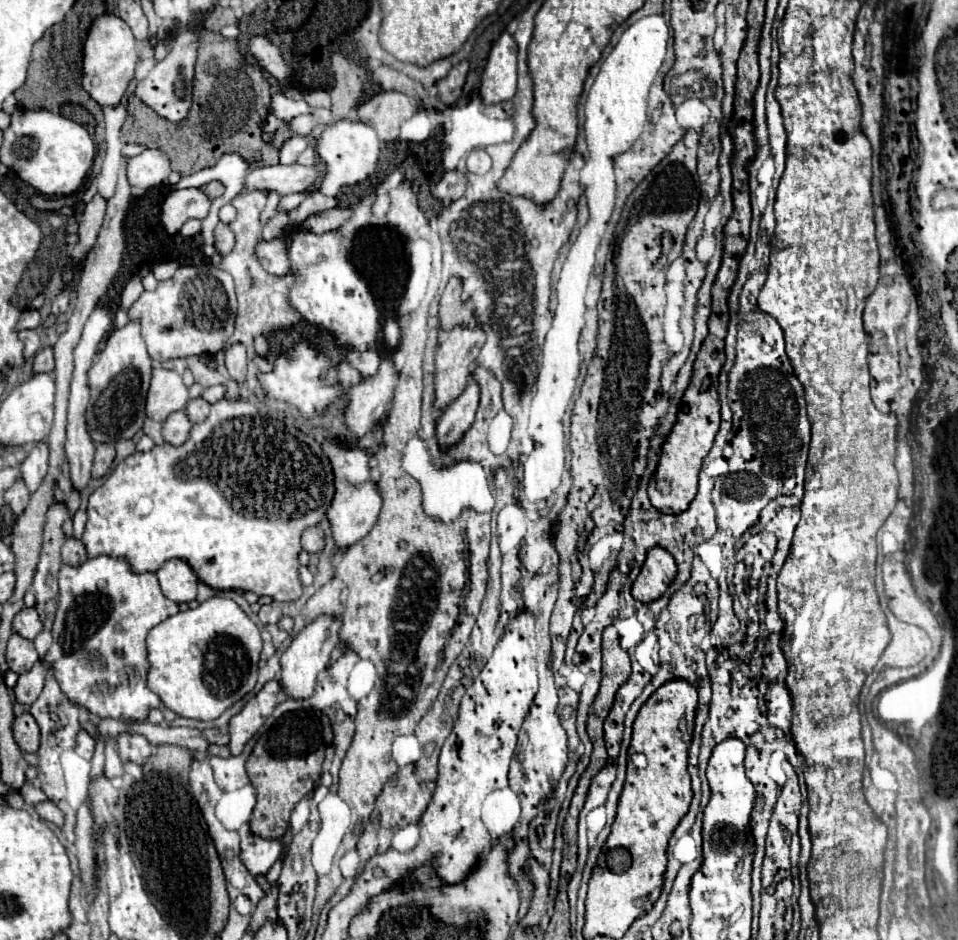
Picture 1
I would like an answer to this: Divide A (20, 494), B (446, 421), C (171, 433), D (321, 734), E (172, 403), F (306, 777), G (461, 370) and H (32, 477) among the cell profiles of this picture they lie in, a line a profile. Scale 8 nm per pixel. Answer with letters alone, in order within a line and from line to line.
A
B
C
D F
E
G
H

